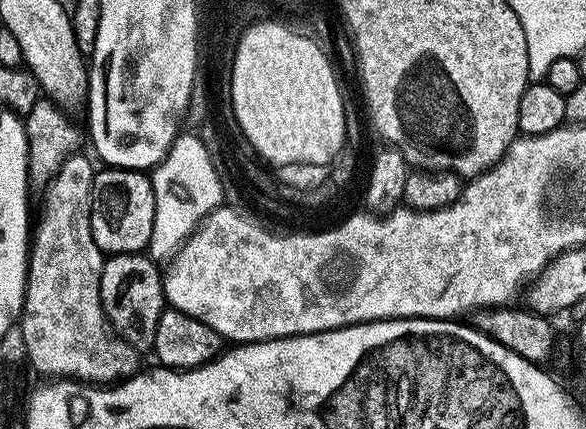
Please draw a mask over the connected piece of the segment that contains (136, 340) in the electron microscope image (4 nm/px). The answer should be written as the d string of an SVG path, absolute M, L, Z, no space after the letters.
M147 254L114 255L104 260L102 273L102 305L116 336L134 350L151 352L156 346L158 321L166 310L164 275L161 264Z

